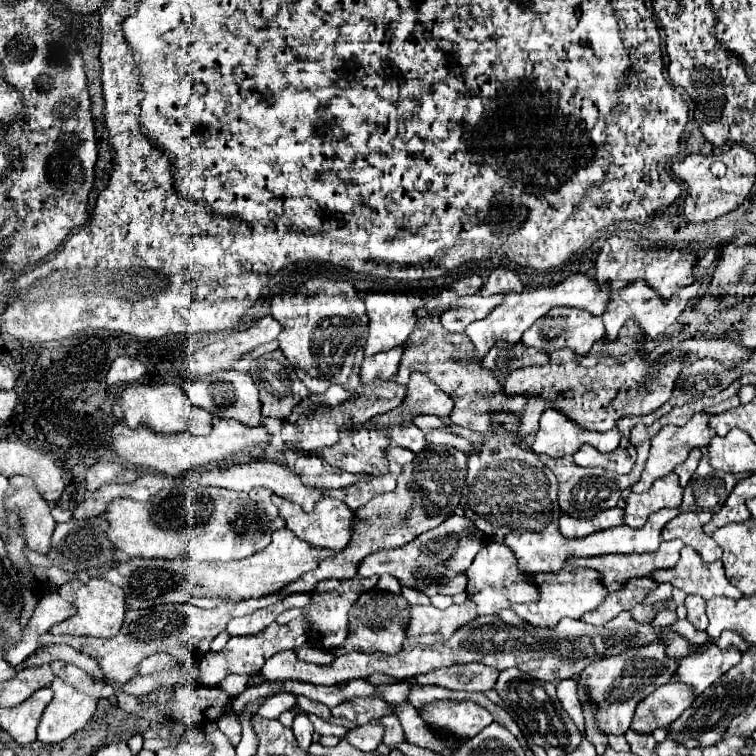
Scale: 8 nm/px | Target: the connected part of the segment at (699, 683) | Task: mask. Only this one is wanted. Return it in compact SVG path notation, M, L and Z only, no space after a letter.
M711 646L711 650L699 650L699 654L683 658L675 670L673 680L689 684L693 688L695 696L699 696L703 690L707 690L711 684L715 684L739 660L741 660L739 650L735 650L735 648L719 650L717 646Z

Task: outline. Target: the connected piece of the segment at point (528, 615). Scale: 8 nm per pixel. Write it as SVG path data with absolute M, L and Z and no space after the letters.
M563 566L559 572L547 572L547 574L537 574L535 580L539 582L541 588L541 598L531 604L519 604L513 606L513 610L529 624L539 626L539 628L555 628L561 618L581 618L587 610L597 608L605 598L609 596L609 590L603 582L601 572L597 570L587 570L587 568L577 568L577 566Z

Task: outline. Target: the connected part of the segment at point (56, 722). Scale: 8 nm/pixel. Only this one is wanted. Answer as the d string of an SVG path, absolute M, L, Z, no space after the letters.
M55 678L51 684L53 700L43 712L37 726L37 740L45 744L63 742L77 730L85 728L97 710L97 700L79 692L71 684Z

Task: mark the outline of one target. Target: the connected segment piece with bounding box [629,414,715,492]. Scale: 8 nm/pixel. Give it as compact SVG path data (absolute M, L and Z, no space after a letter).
M695 414L685 426L663 426L659 430L659 434L655 438L651 438L651 450L649 450L649 458L647 458L647 464L645 464L645 470L641 474L641 480L631 486L629 490L631 492L643 492L643 490L649 490L651 484L657 480L657 478L663 478L665 474L673 472L675 466L683 464L689 450L691 448L703 448L703 446L709 446L711 444L711 438L715 436L715 430L711 430L709 426L709 414Z

